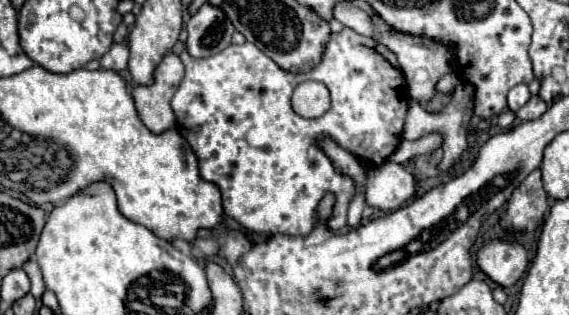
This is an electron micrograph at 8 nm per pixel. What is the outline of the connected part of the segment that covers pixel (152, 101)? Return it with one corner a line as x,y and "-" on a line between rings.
165,53
165,57
161,59
161,65
157,65
153,73
151,85
133,87
131,95
135,99
137,113
153,133
161,133
177,125
169,103
181,79
183,79
181,59
175,53

